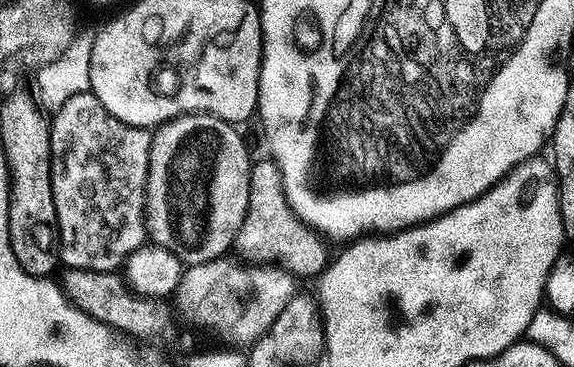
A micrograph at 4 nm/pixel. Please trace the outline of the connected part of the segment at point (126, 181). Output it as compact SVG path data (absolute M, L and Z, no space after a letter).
M92 91L71 95L52 114L49 122L51 151L51 191L57 216L59 261L70 269L103 271L120 270L141 245L146 244L145 183L149 170L152 132L115 119Z

